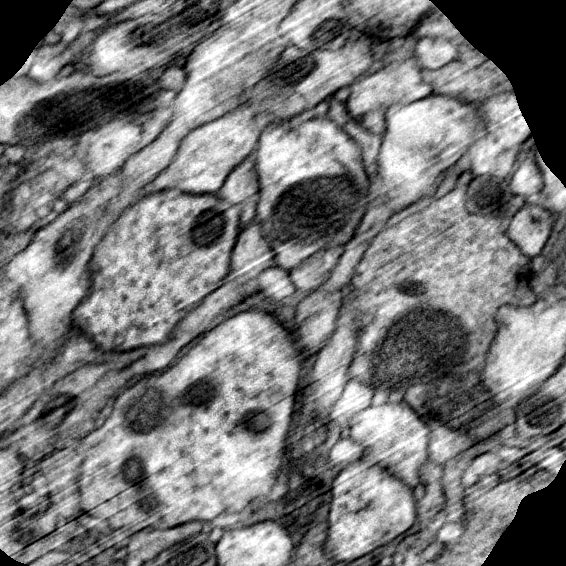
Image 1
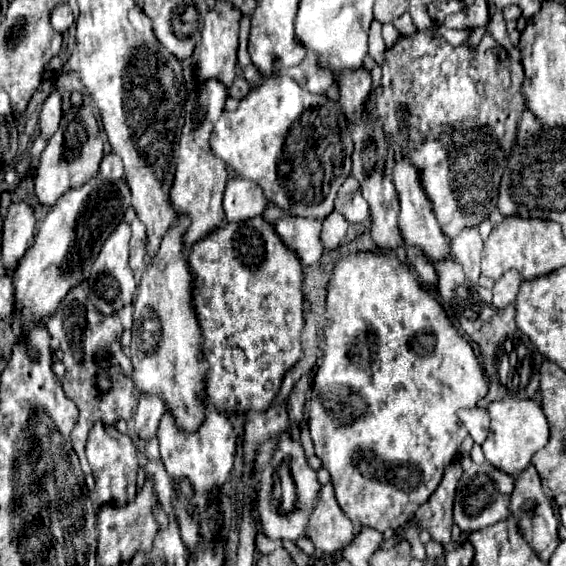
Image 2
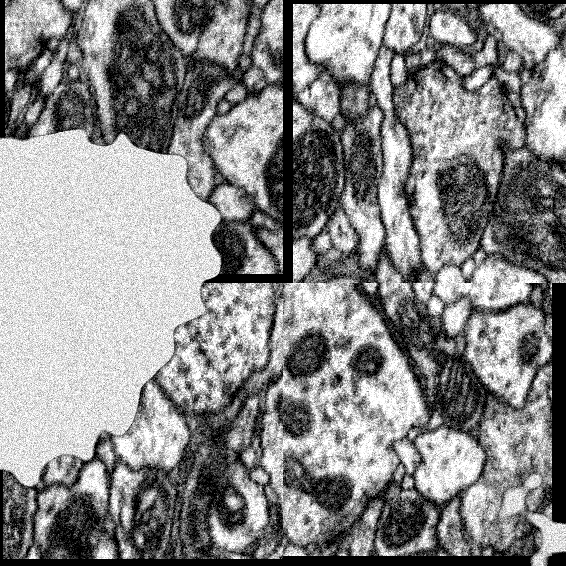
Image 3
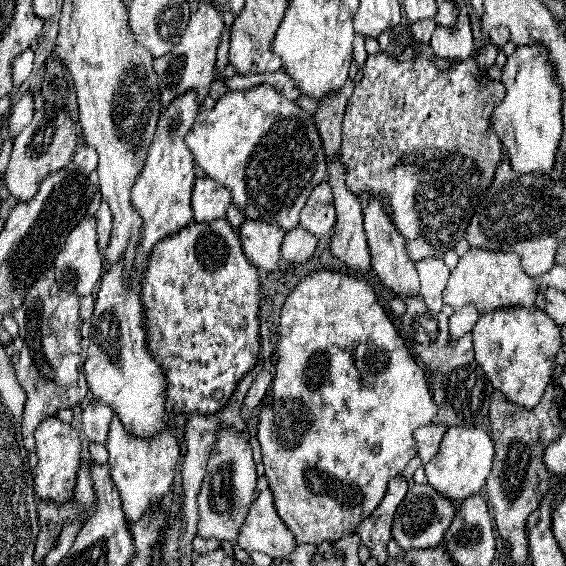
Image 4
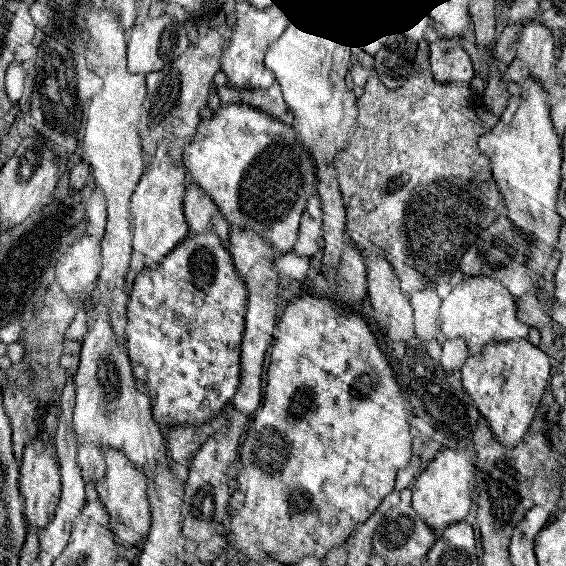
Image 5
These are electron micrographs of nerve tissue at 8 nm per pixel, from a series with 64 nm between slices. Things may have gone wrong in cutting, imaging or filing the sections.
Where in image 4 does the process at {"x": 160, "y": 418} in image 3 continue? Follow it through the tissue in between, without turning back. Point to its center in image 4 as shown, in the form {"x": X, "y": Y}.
{"x": 143, "y": 468}

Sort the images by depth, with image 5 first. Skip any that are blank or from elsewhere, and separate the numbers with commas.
5, 1, 4, 2, 3

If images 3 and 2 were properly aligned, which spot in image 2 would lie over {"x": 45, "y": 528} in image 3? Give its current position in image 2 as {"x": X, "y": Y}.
{"x": 107, "y": 547}

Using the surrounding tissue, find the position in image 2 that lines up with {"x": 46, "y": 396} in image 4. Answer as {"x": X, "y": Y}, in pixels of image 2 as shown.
{"x": 96, "y": 406}

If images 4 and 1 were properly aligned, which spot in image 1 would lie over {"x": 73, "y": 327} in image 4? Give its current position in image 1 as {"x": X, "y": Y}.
{"x": 53, "y": 195}

